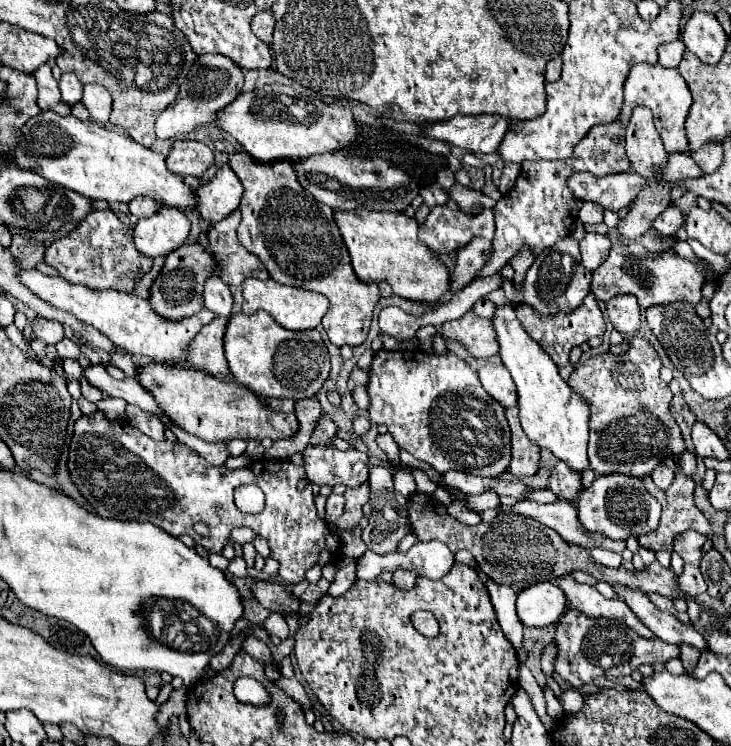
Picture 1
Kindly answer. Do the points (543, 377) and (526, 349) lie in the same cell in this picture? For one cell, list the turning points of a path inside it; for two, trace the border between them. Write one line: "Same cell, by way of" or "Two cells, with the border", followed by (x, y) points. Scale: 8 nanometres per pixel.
Same cell, by way of (544, 376)

